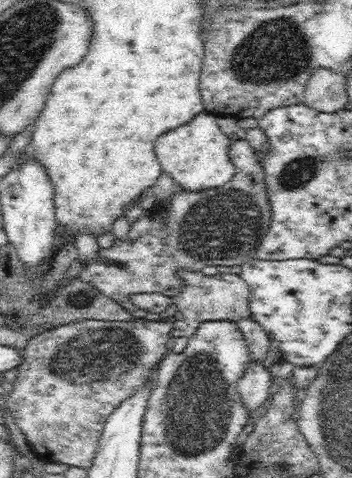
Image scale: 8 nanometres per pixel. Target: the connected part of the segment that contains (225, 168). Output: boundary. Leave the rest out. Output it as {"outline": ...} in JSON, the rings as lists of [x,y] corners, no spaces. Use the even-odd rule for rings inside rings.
{"outline":[[[204,112],[198,114],[188,125],[158,136],[155,150],[158,163],[184,190],[198,192],[216,188],[226,184],[234,176],[234,164],[229,158],[232,139],[222,133],[217,118],[212,113]]]}

